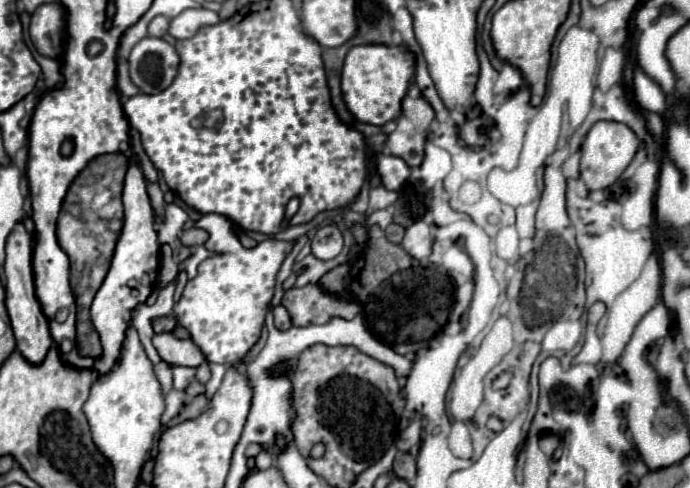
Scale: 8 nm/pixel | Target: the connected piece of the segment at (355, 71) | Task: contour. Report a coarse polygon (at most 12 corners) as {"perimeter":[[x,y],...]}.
{"perimeter":[[355,45],[343,99],[363,123],[401,113],[415,71],[403,45]]}

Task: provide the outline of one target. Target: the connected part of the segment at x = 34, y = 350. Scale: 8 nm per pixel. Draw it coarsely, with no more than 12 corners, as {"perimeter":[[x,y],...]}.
{"perimeter":[[33,237],[5,245],[5,305],[17,351],[41,363],[53,345],[35,297]]}

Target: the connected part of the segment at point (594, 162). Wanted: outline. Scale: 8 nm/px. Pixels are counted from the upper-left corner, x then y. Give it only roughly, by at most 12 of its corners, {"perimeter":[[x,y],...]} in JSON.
{"perimeter":[[597,121],[581,145],[581,179],[613,185],[635,157],[627,125]]}

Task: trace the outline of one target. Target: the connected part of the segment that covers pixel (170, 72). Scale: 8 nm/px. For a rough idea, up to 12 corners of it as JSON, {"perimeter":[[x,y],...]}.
{"perimeter":[[141,39],[129,57],[131,81],[161,93],[179,69],[165,39]]}

